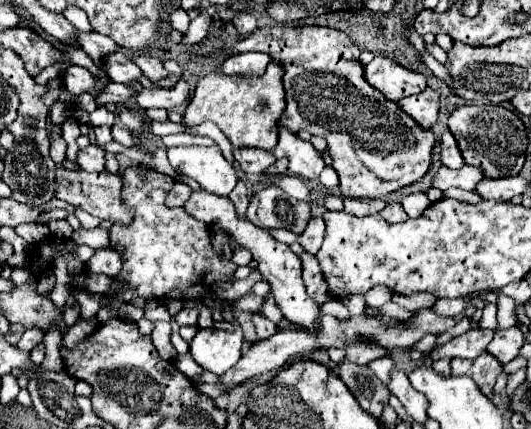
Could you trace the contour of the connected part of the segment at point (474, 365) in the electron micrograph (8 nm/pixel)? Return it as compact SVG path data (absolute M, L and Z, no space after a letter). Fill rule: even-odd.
M489 353L479 355L477 359L451 359L451 373L471 377L485 395L493 391L495 379L501 371L501 363L497 363L497 359L493 359Z

